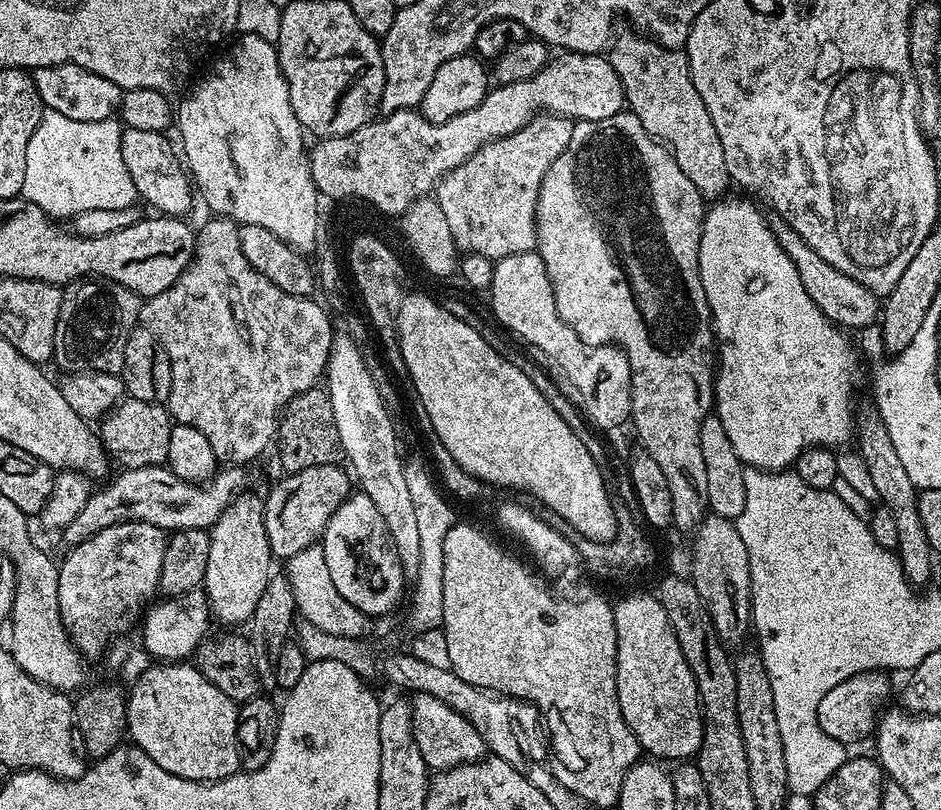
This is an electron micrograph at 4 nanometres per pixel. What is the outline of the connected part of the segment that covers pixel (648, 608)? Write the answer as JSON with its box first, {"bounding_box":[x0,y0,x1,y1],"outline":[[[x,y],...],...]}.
{"bounding_box":[612,592,704,762],"outline":[[[636,592],[625,600],[615,601],[612,613],[618,642],[618,706],[622,706],[626,726],[630,726],[634,738],[638,738],[641,749],[657,761],[684,762],[695,757],[704,737],[698,686],[694,682],[694,674],[690,674],[690,666],[686,666],[682,646],[678,646],[678,638],[670,626],[670,618],[666,618],[666,610],[662,610],[655,595]]]}

